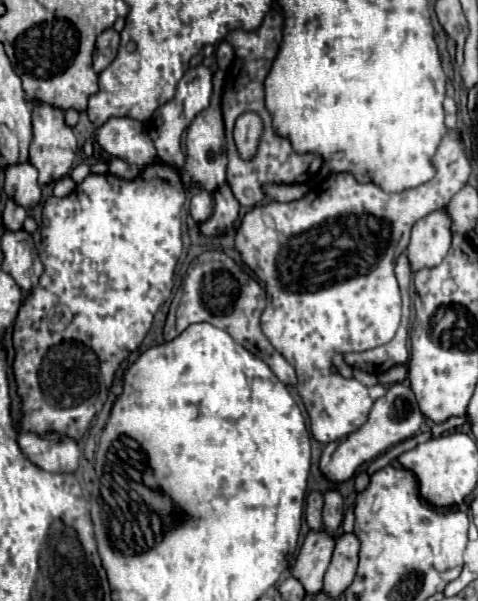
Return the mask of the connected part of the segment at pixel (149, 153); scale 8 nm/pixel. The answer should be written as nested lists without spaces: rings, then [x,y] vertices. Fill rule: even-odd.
[[[110,118],[96,132],[96,142],[112,156],[144,168],[158,160],[156,148],[144,130],[144,124],[132,118]]]

